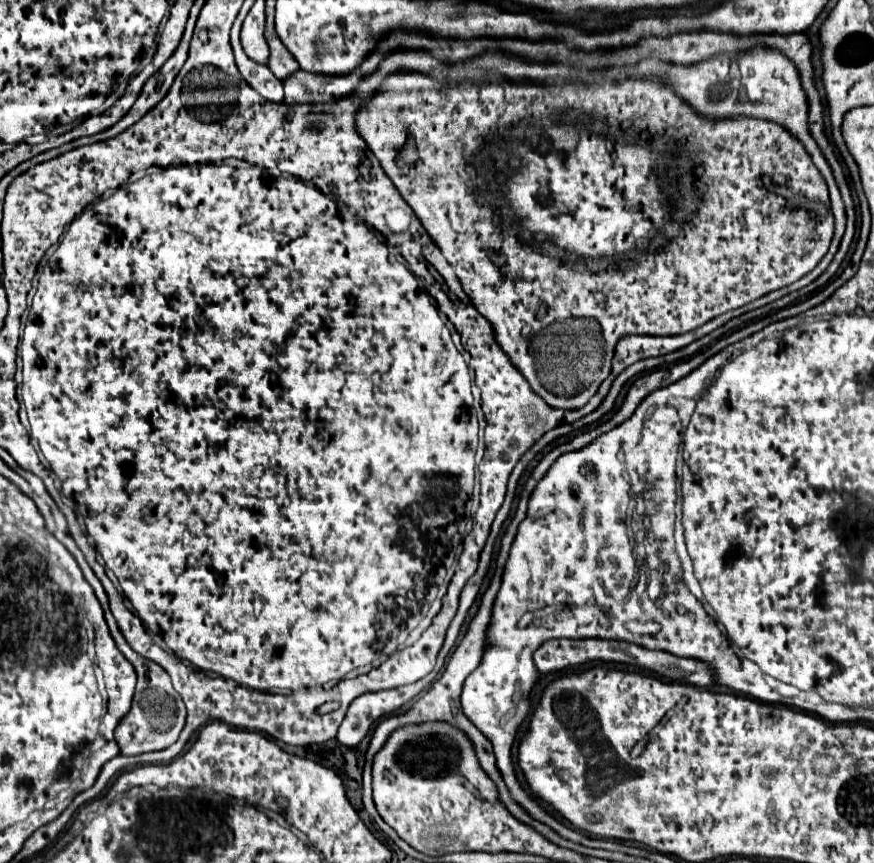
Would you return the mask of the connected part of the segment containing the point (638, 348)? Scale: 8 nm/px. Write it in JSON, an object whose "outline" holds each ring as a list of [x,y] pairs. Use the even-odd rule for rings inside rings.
{"outline":[[[689,331],[685,335],[673,335],[673,337],[649,337],[649,335],[625,335],[625,337],[621,337],[615,345],[615,355],[611,361],[611,373],[599,385],[597,399],[603,401],[603,397],[607,395],[609,387],[615,379],[615,375],[619,375],[625,367],[629,367],[629,363],[635,363],[635,361],[645,359],[645,357],[657,357],[663,353],[677,351],[679,347],[689,345],[691,341],[695,341],[707,333],[709,331]]]}

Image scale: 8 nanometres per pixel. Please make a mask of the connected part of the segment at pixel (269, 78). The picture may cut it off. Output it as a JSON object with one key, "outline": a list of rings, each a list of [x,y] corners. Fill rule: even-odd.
{"outline":[[[239,69],[243,79],[261,95],[265,95],[269,101],[281,103],[283,101],[283,83],[269,71],[261,69]]]}

